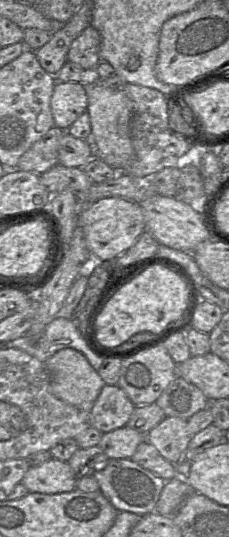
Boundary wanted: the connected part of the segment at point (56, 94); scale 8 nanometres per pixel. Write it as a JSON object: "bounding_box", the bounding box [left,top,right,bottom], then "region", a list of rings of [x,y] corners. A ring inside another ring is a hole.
{"bounding_box":[50,81,88,128],"region":[[[57,81],[50,101],[55,127],[68,128],[87,111],[88,98],[82,83]]]}

